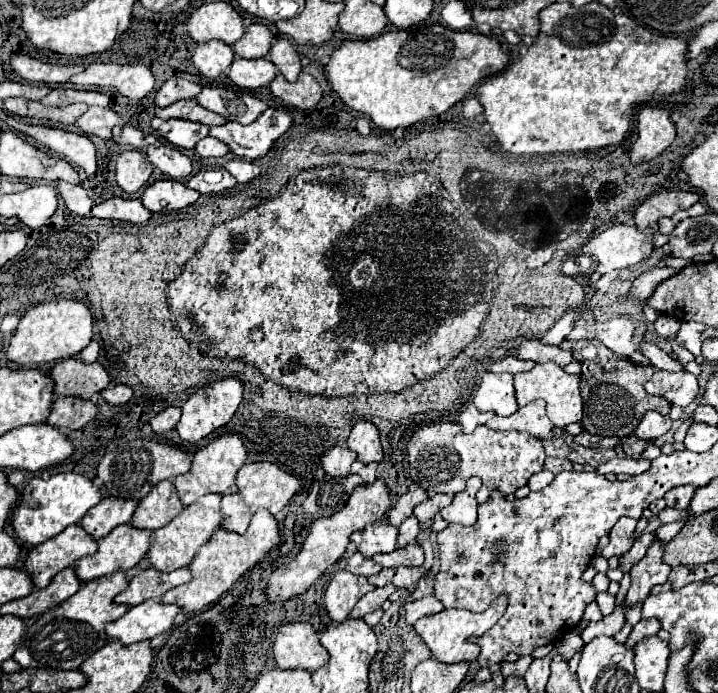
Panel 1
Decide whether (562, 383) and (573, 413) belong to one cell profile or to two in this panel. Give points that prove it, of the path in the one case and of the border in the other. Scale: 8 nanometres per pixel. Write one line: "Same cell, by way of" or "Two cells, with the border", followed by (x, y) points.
Same cell, by way of (560, 409)

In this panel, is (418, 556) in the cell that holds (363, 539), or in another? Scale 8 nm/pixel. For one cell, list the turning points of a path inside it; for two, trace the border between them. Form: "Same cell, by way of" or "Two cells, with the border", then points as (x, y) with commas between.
Two cells, with the border (372, 558), (374, 555), (377, 554), (391, 553), (392, 551), (395, 551), (397, 547)

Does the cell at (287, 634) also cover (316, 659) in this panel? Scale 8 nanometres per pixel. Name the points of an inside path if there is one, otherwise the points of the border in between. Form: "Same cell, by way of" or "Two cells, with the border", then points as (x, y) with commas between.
Same cell, by way of (299, 652)

